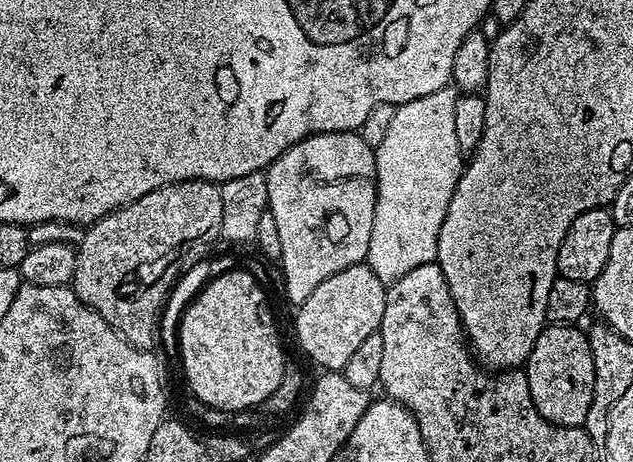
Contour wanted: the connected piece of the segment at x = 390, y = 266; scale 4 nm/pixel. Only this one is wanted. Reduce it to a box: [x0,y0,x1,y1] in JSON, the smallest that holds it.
[367,86,463,286]

